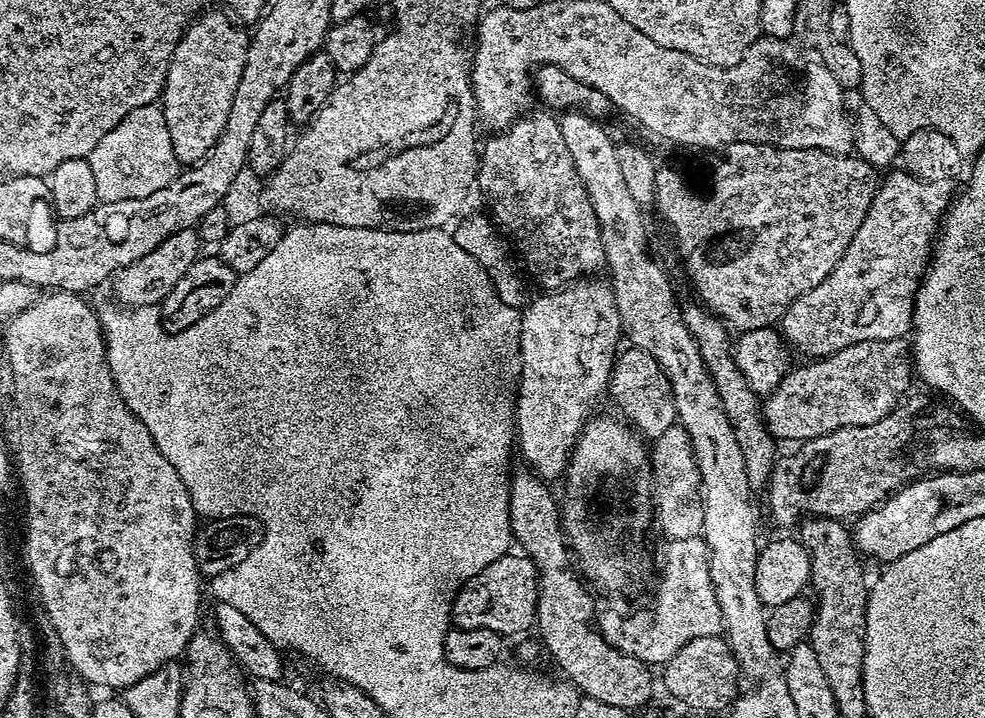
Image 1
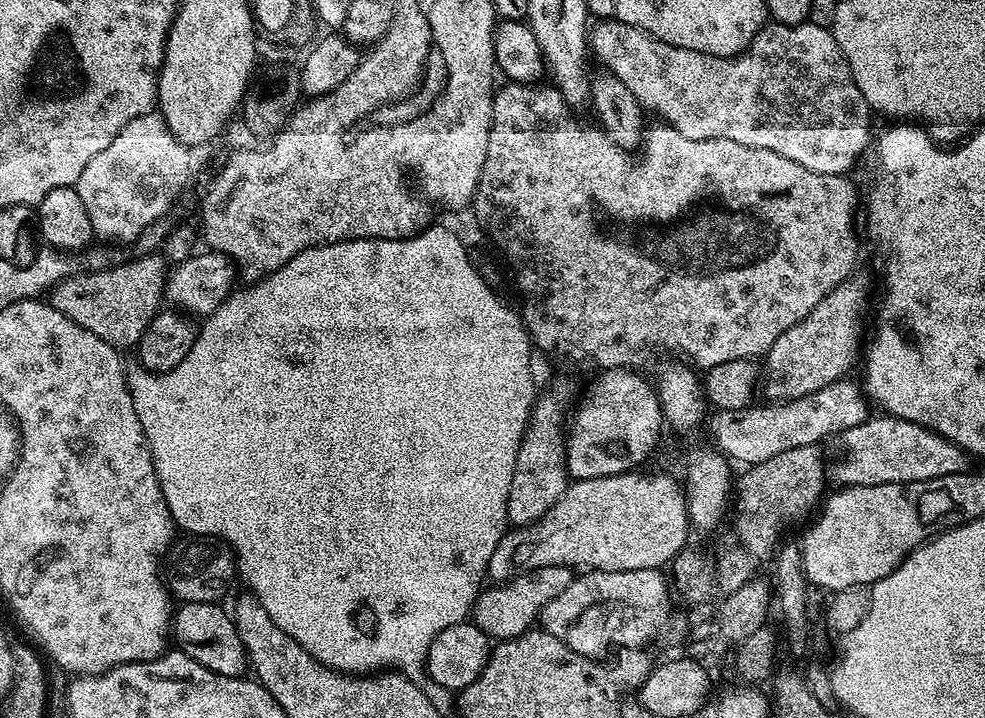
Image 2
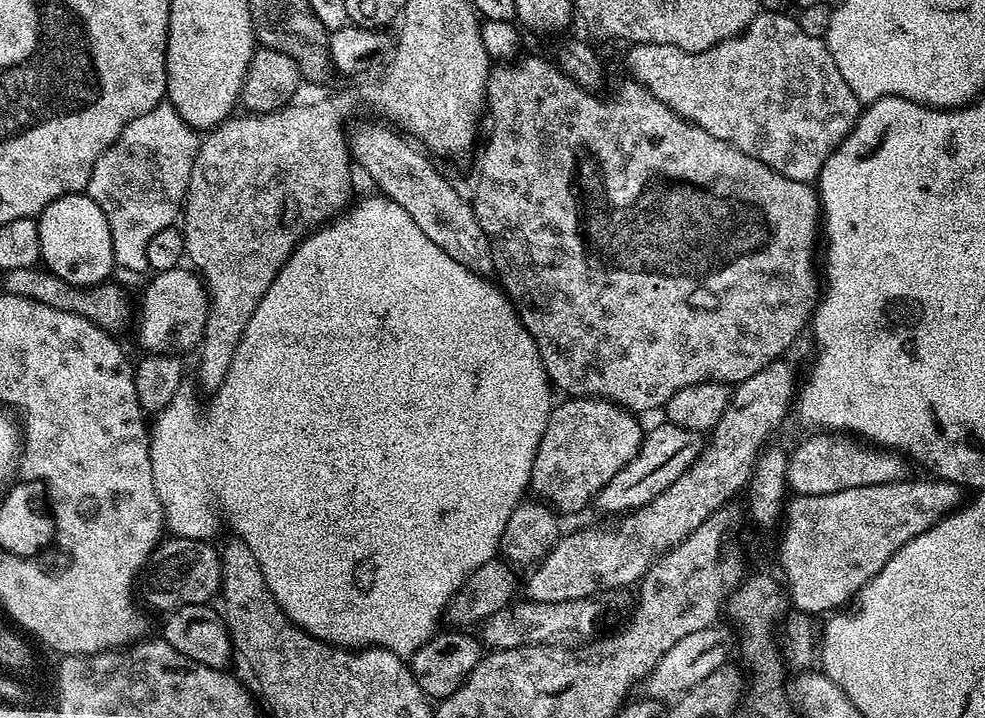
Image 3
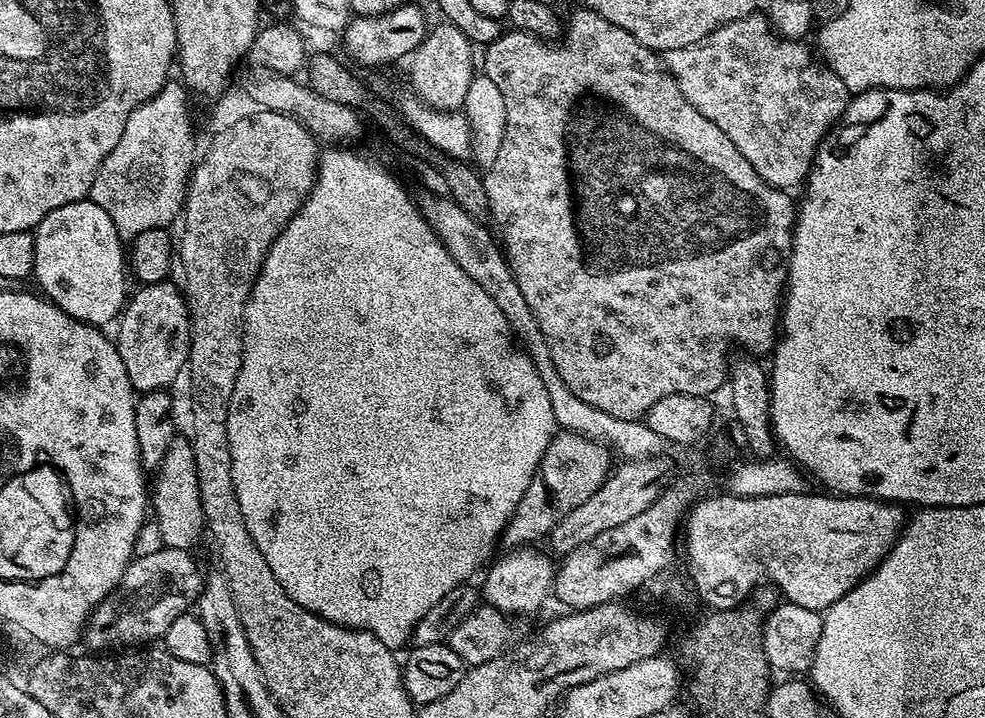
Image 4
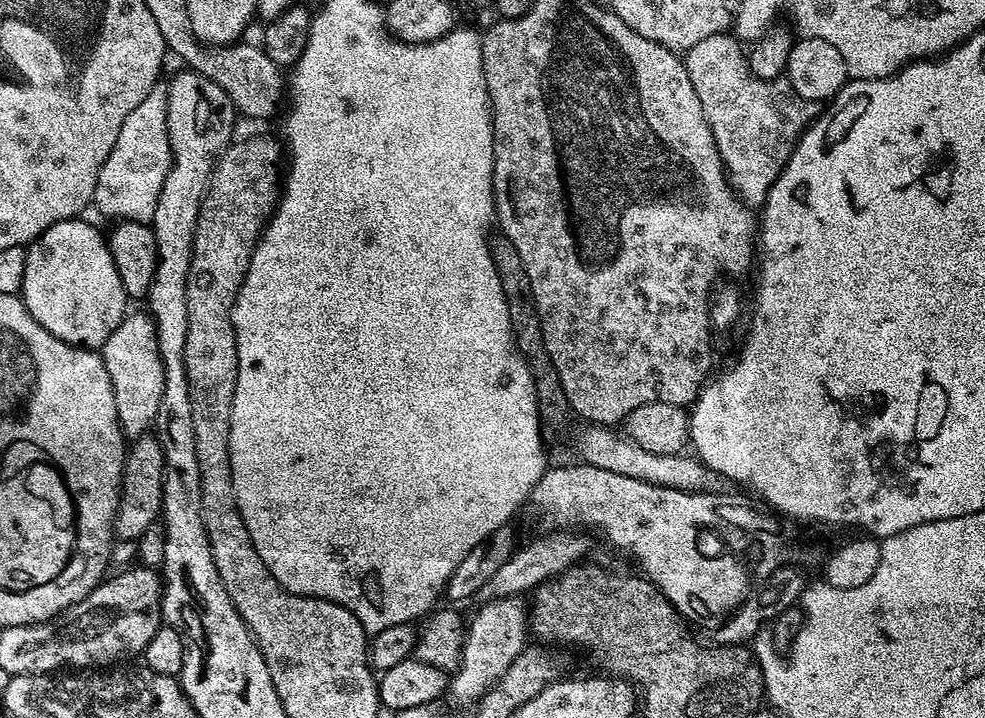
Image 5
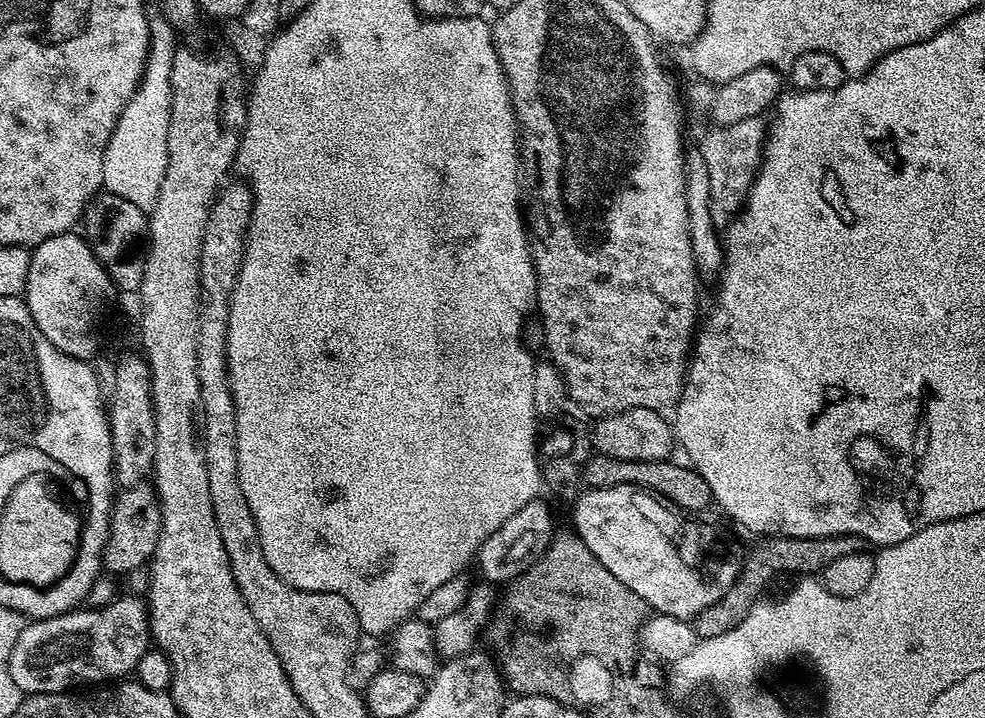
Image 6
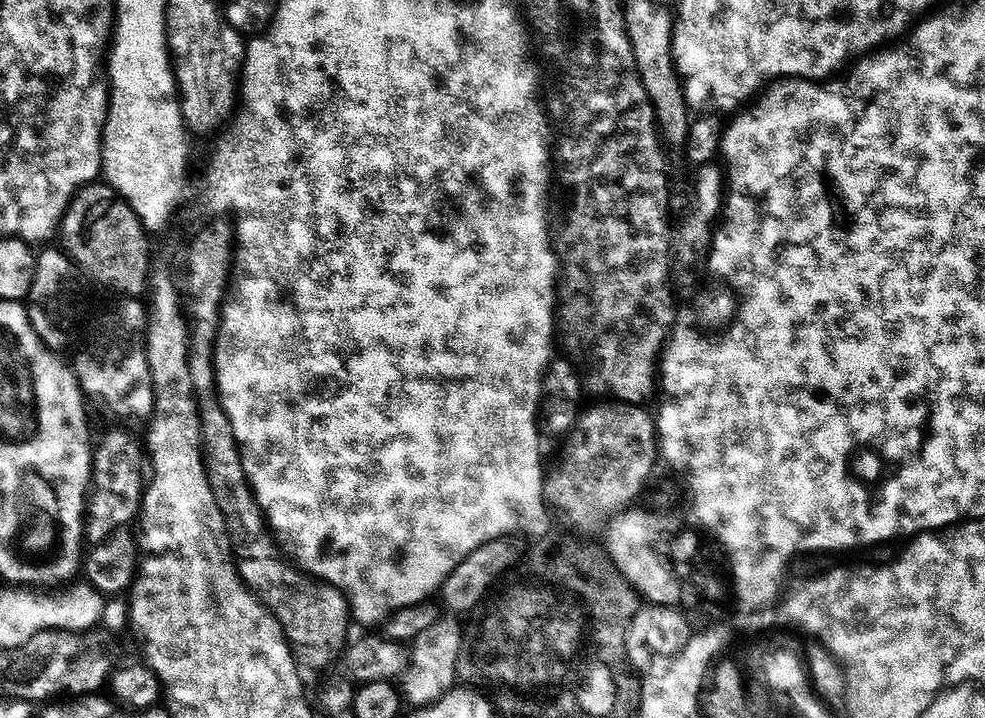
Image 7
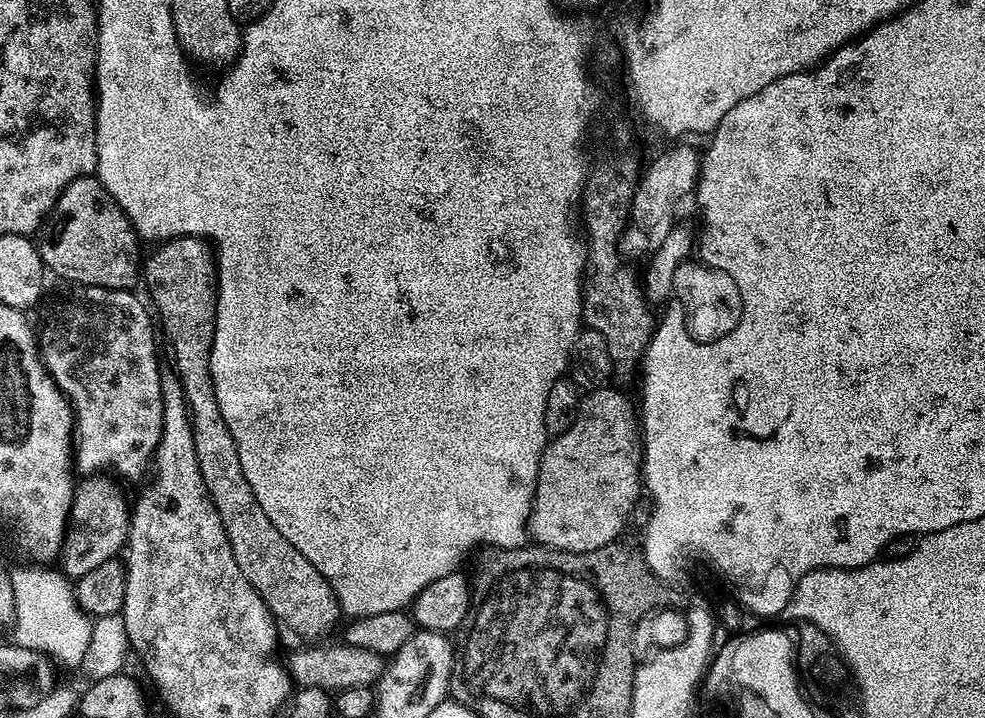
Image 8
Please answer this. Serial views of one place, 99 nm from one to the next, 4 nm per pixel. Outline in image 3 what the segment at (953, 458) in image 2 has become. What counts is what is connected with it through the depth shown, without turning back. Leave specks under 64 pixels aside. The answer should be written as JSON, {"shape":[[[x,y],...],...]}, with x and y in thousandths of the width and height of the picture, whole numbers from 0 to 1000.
{"shape":[[[824,604],[808,625],[799,631],[800,652],[797,656],[799,678],[808,691],[847,688],[851,682],[867,682],[871,677],[891,677],[923,662],[923,648],[917,634],[905,627],[890,627],[885,621],[872,624],[864,611],[853,604]]]}

